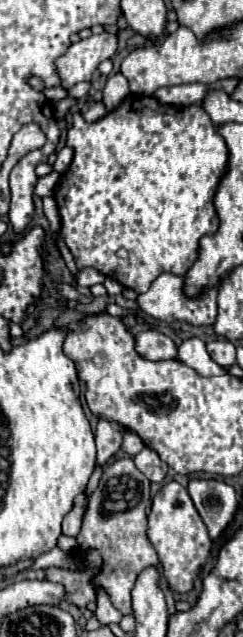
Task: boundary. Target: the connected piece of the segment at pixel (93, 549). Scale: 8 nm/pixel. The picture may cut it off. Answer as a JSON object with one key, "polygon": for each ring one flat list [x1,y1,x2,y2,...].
{"polygon":[[131,457,125,459,117,459,115,463,107,465,103,469,99,487,95,489,95,493,89,499,89,507,87,513,83,517,83,525,81,531,77,535,79,541,79,557,87,563,85,571,65,571,65,569,57,569,57,567,49,567,45,579,55,581,65,585,67,589,67,601,77,605,77,607,85,607,89,601,95,601,95,587,103,587,109,595,113,605,123,613,131,613,131,589,135,585,137,575,147,567,147,565,159,565,157,553,153,549,153,545,147,539,147,503,151,501,149,495,149,479,135,467]]}

